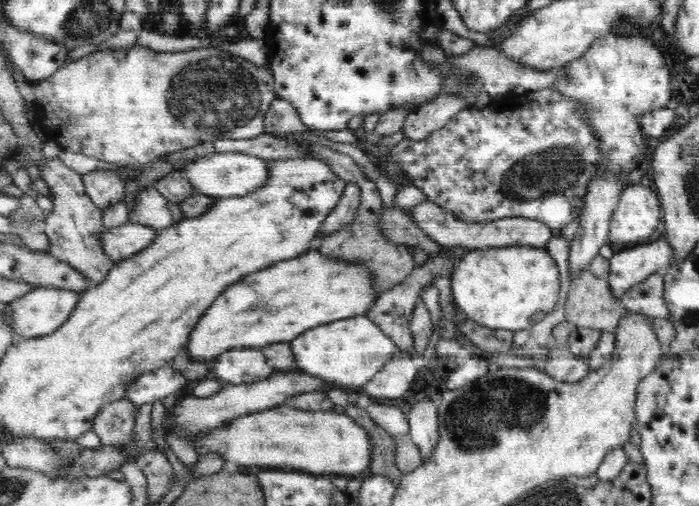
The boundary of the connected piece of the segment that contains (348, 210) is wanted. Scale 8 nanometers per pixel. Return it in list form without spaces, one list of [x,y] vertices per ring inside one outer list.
[[[352,181],[346,182],[340,202],[330,211],[330,214],[324,220],[324,224],[320,226],[320,230],[316,234],[317,240],[320,240],[322,235],[335,233],[335,230],[338,230],[342,225],[352,222],[360,201],[360,187]]]

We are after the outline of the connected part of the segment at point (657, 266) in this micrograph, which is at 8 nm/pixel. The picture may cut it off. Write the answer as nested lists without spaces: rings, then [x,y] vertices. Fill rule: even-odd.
[[[661,231],[660,236],[646,244],[618,251],[609,259],[608,282],[614,297],[619,300],[637,282],[645,281],[653,272],[663,272],[670,265],[674,251]]]

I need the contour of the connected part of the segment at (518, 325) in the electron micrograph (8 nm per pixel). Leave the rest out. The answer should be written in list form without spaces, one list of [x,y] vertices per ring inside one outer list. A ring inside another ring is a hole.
[[[490,247],[468,251],[454,266],[451,294],[468,319],[490,330],[529,329],[554,310],[562,289],[558,263],[545,248]]]

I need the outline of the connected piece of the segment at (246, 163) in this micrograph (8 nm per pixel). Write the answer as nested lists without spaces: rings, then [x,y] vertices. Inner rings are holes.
[[[240,151],[219,153],[188,162],[184,168],[180,169],[181,175],[191,182],[196,192],[218,199],[228,199],[253,194],[268,183],[270,167],[268,162]]]

